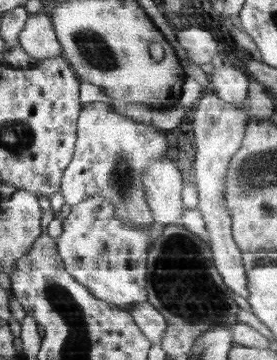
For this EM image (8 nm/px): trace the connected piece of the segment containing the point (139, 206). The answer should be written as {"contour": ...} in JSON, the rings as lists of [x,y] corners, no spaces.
{"contour":[[[89,102],[81,105],[76,125],[76,138],[73,155],[63,170],[59,185],[59,192],[68,206],[74,206],[81,200],[98,195],[113,205],[115,215],[120,220],[130,222],[138,229],[149,228],[153,222],[151,212],[145,203],[142,179],[145,166],[153,160],[165,156],[167,142],[161,131],[150,124],[135,122],[130,117],[120,116],[113,111],[111,105],[105,102]]]}

